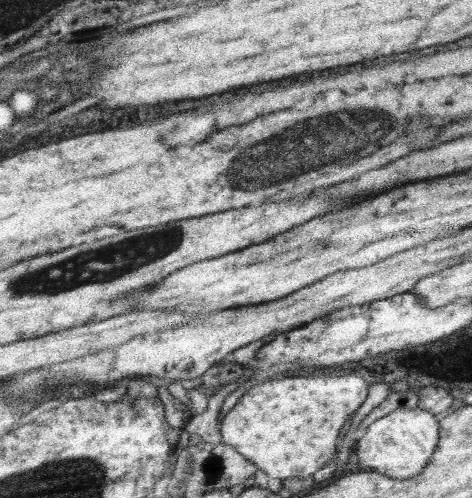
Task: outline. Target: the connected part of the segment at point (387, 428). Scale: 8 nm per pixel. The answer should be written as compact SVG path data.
M418 407L399 408L377 418L355 442L353 462L362 470L377 471L399 480L417 476L439 442L438 416Z

